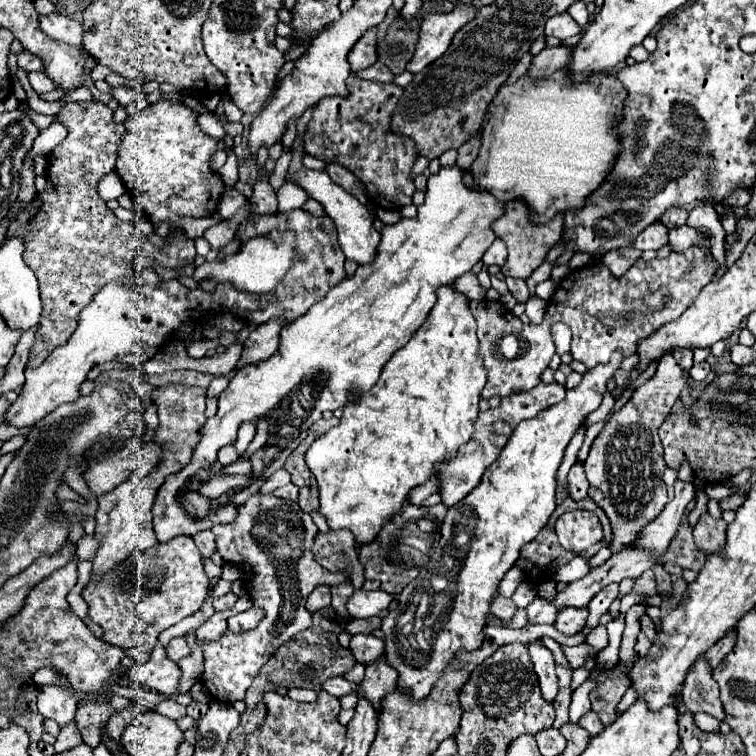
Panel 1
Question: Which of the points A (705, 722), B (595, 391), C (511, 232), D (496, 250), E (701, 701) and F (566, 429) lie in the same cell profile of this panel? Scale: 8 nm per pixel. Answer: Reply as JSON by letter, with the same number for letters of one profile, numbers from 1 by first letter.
{"A":1,"B":2,"C":3,"D":4,"E":5,"F":2}

